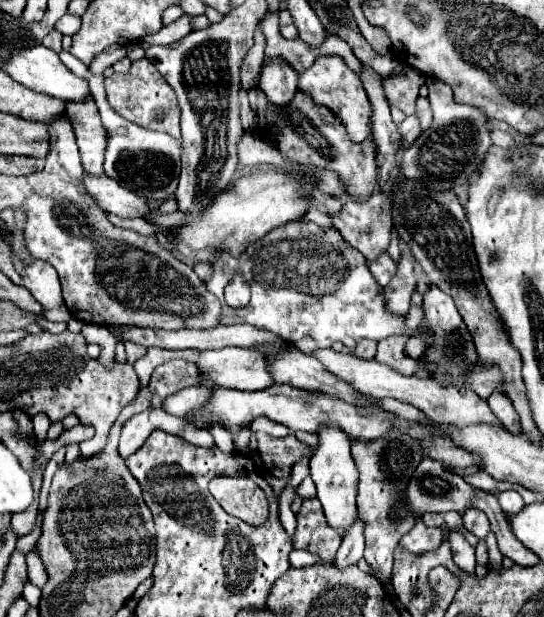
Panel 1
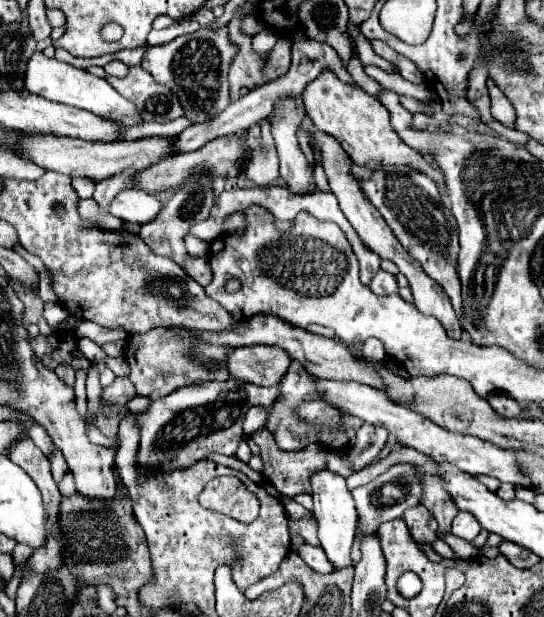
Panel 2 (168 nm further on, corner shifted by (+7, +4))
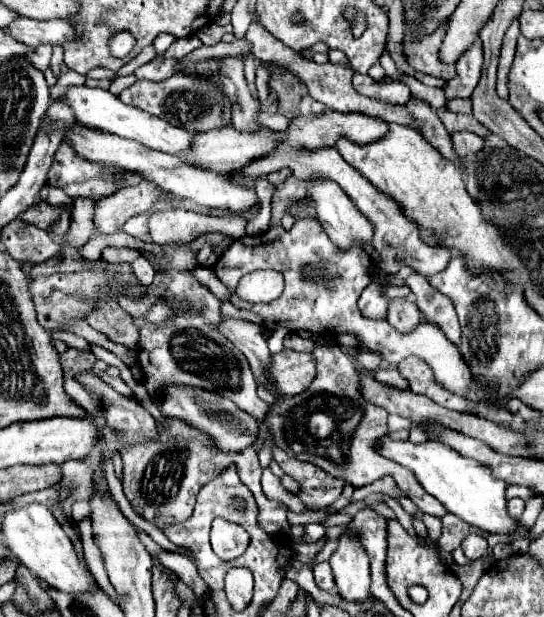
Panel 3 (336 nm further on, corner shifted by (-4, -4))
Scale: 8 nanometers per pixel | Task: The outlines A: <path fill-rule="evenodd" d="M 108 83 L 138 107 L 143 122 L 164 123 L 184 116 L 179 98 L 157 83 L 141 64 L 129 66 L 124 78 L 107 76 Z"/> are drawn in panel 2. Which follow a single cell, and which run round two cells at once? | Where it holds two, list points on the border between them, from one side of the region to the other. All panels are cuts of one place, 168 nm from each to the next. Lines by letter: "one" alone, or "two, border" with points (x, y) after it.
A: one

